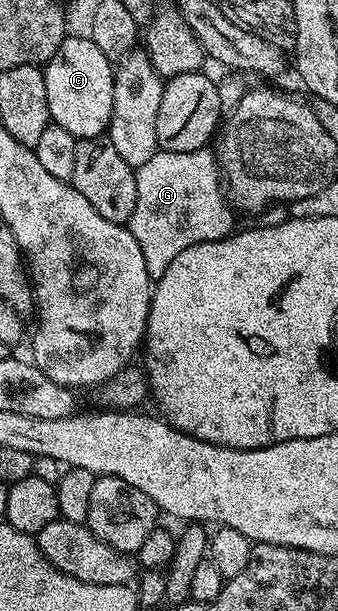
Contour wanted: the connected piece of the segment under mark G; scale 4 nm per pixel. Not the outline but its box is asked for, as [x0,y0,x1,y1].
[127,148,235,280]

